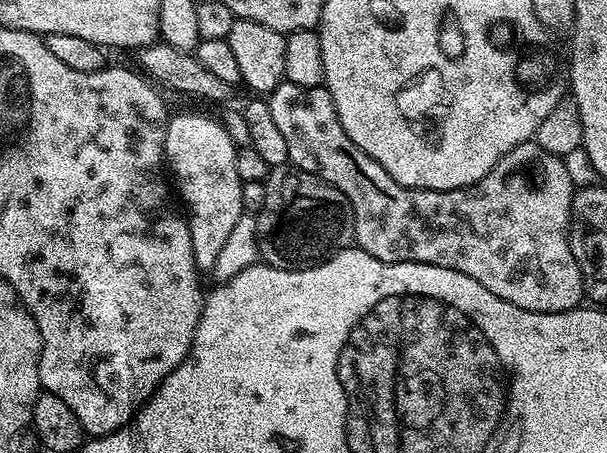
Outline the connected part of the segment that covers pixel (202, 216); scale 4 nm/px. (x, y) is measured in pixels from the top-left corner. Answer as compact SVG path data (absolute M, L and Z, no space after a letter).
M184 115L173 116L168 122L164 160L175 192L176 189L180 192L188 208L188 230L194 247L196 268L201 271L212 269L214 259L218 257L218 251L222 251L230 231L234 231L238 219L246 213L242 203L244 182L238 175L236 151L237 146L231 141L231 136L217 120L214 122L206 117Z

